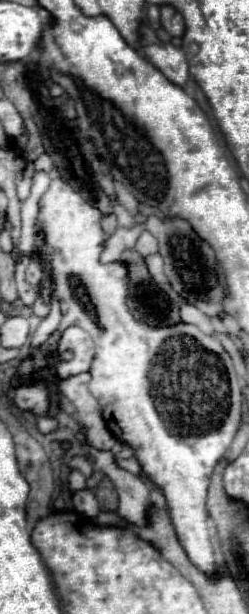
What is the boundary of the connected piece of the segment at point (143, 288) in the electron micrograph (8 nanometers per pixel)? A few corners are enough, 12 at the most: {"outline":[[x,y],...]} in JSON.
{"outline":[[126,250],[128,304],[154,326],[180,322],[178,304],[154,284],[144,258]]}

